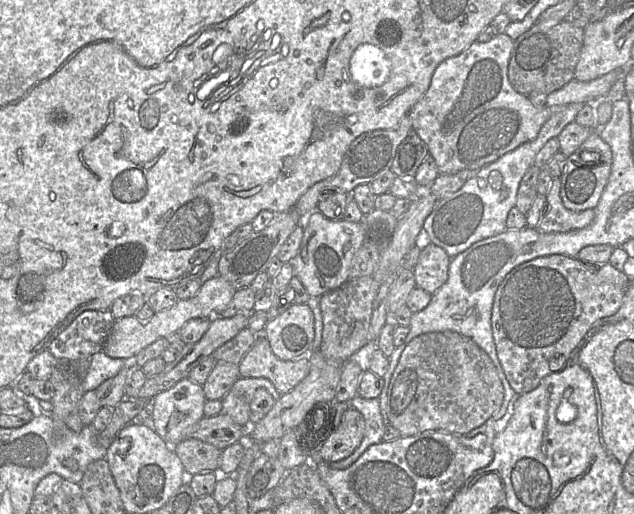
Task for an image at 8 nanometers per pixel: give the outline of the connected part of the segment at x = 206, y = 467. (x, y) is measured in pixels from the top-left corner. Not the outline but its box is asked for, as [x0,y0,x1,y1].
[173,438,222,475]

